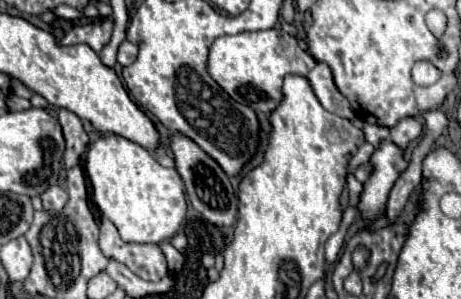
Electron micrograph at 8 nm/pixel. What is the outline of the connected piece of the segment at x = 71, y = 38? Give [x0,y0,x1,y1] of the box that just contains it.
[58,17,114,53]

